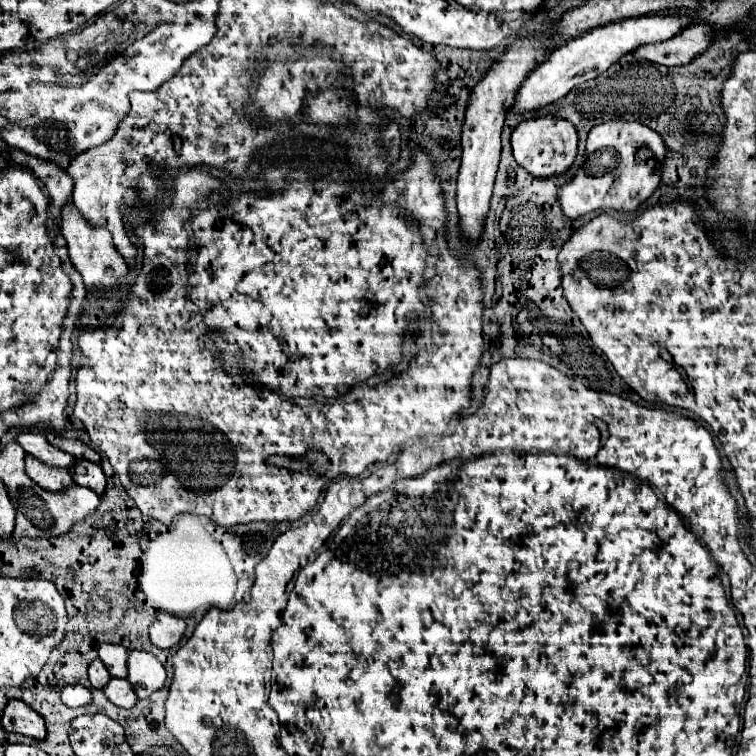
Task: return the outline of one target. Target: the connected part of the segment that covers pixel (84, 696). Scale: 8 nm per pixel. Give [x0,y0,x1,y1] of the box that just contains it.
[61,685,93,707]

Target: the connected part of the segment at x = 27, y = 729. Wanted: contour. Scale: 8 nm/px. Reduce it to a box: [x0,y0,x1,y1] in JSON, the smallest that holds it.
[3,701,47,739]

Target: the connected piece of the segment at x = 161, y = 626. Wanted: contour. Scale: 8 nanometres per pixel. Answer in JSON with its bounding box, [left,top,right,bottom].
[149,613,185,649]

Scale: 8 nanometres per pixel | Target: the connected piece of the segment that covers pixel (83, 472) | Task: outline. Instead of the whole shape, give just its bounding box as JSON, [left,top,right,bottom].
[69,459,105,495]

